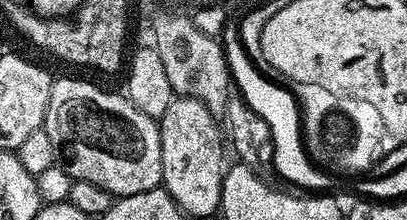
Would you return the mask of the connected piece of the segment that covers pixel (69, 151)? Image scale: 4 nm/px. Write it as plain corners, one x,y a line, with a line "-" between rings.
54,78
51,97
47,101
43,135
49,138
49,147
57,154
56,162
72,179
91,181
99,189
107,189
113,196
134,195
162,186
161,129
158,120
135,105
124,94
104,91
85,79

